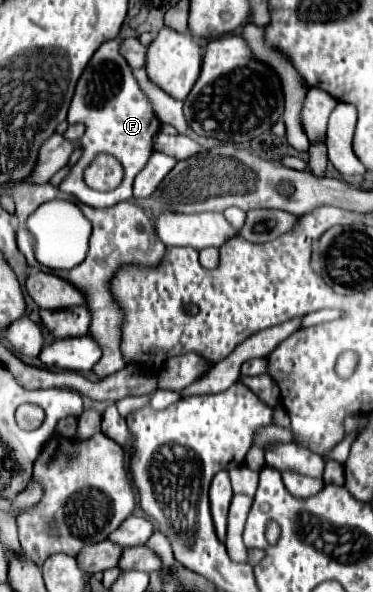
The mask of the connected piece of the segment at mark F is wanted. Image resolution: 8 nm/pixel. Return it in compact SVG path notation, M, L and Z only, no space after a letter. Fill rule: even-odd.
M109 40L93 54L89 66L85 66L75 86L75 96L71 100L67 114L69 124L85 126L85 134L81 136L83 154L79 162L69 170L69 174L63 178L59 188L93 208L107 208L133 196L133 180L147 164L147 158L153 152L153 138L159 132L159 120L155 118L149 100L141 92L129 64L125 62L125 58L121 58L117 46L119 46L117 40ZM101 152L113 154L125 168L123 182L111 192L91 190L83 180L83 170Z

